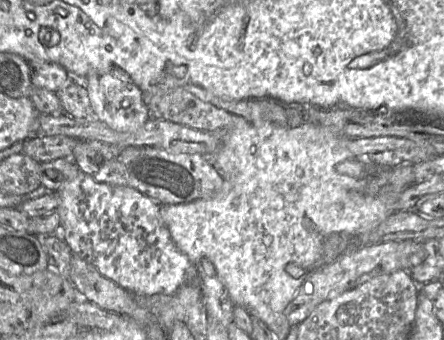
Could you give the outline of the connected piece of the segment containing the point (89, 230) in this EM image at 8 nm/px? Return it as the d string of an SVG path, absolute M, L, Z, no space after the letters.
M78 169L77 175L64 183L56 194L59 198L56 211L60 217L60 227L54 233L64 239L74 254L79 255L122 288L138 297L173 295L183 284L196 277L195 265L176 247L161 218L161 205L137 189L98 182Z

